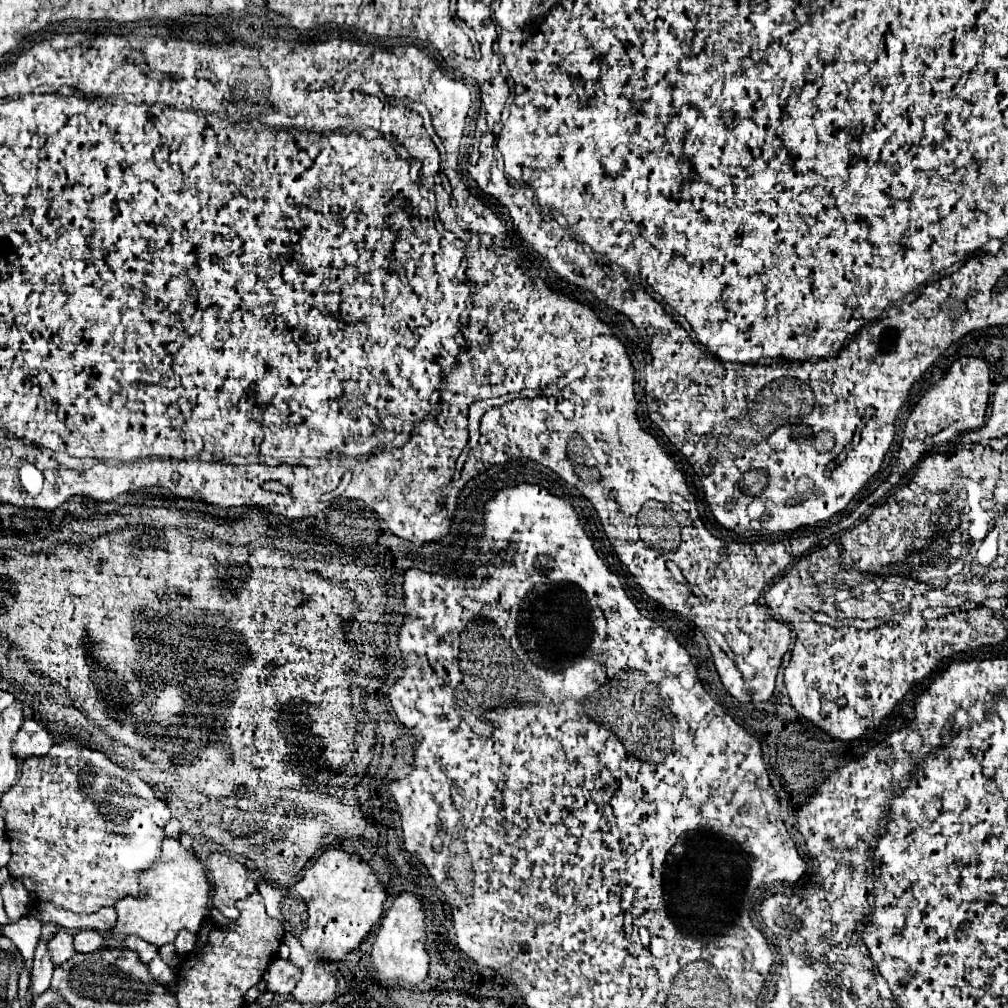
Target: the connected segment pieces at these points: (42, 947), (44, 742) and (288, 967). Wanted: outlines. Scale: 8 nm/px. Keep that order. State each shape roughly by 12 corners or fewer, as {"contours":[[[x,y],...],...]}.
{"contours":[[[38,941],[32,995],[50,987],[54,963],[48,941]],[[26,719],[12,743],[18,759],[46,757],[54,739]],[[284,959],[266,969],[266,989],[292,993],[302,971]]]}

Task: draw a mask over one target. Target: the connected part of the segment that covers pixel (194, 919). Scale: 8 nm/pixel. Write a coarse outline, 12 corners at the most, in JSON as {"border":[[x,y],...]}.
{"border":[[180,839],[114,905],[116,941],[162,947],[210,921],[210,879]]}

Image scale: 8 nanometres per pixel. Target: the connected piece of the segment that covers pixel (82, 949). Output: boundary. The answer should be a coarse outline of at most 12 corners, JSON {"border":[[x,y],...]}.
{"border":[[78,931],[74,947],[78,953],[92,953],[104,947],[98,931]]}

